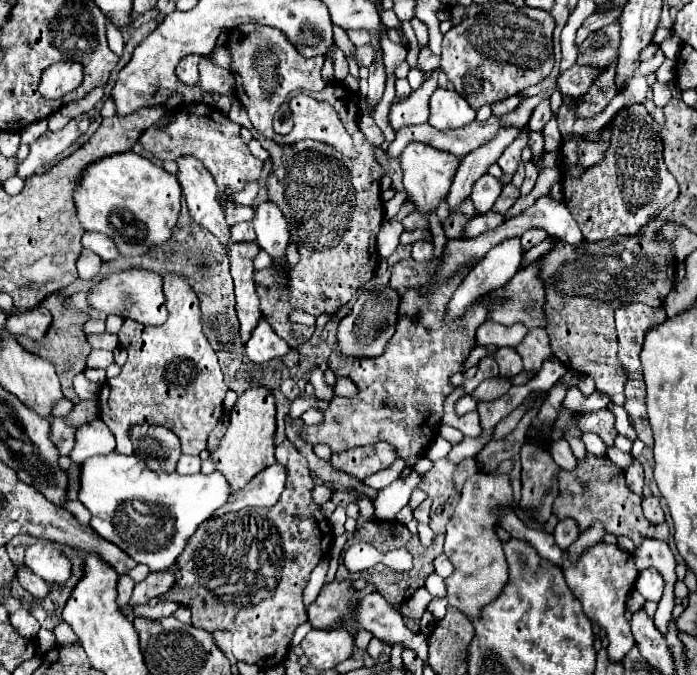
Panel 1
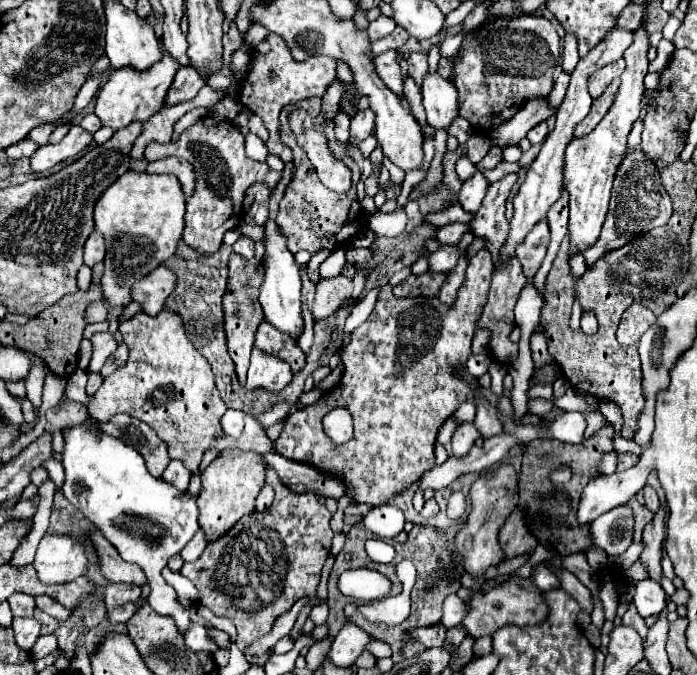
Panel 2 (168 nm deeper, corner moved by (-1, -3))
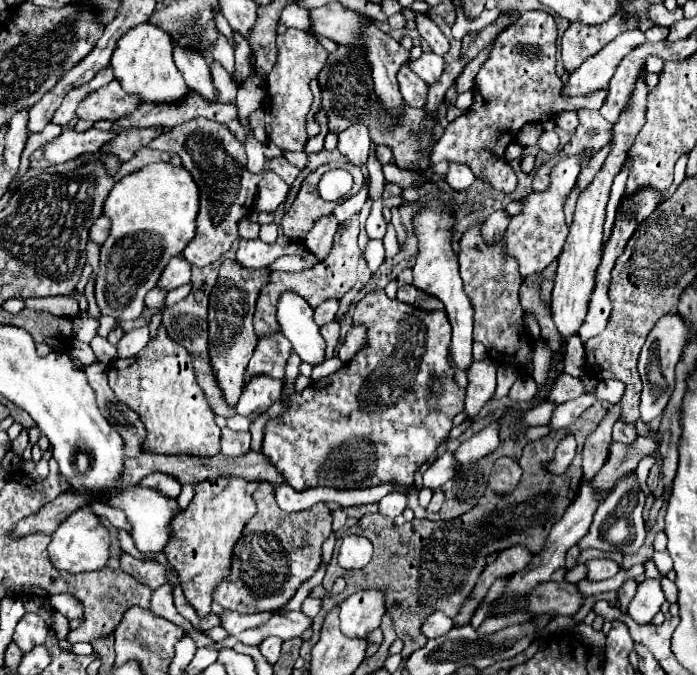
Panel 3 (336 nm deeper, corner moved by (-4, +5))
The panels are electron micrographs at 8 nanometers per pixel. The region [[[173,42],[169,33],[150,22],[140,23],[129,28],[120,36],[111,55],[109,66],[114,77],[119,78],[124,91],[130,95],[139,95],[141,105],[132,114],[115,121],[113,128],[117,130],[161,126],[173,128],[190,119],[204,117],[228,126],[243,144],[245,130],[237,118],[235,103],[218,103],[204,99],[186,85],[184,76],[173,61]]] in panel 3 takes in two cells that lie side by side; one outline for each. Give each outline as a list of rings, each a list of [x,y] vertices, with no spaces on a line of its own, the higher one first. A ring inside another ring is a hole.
[[[148,21],[124,32],[115,45],[109,63],[124,91],[139,95],[141,102],[174,102],[188,95],[190,87],[173,61],[173,44],[167,31]]]
[[[189,90],[188,95],[175,100],[174,102],[141,102],[141,105],[138,106],[136,111],[133,111],[132,114],[115,121],[113,123],[113,128],[117,130],[129,129],[130,127],[134,128],[145,128],[145,127],[157,127],[161,126],[173,128],[185,121],[190,119],[197,119],[198,117],[204,117],[206,119],[211,119],[211,121],[217,121],[228,126],[228,129],[233,131],[236,134],[236,137],[243,144],[245,143],[245,130],[241,126],[240,121],[237,118],[237,105],[235,103],[218,103],[212,102],[204,99],[203,95],[199,95],[194,90]]]

